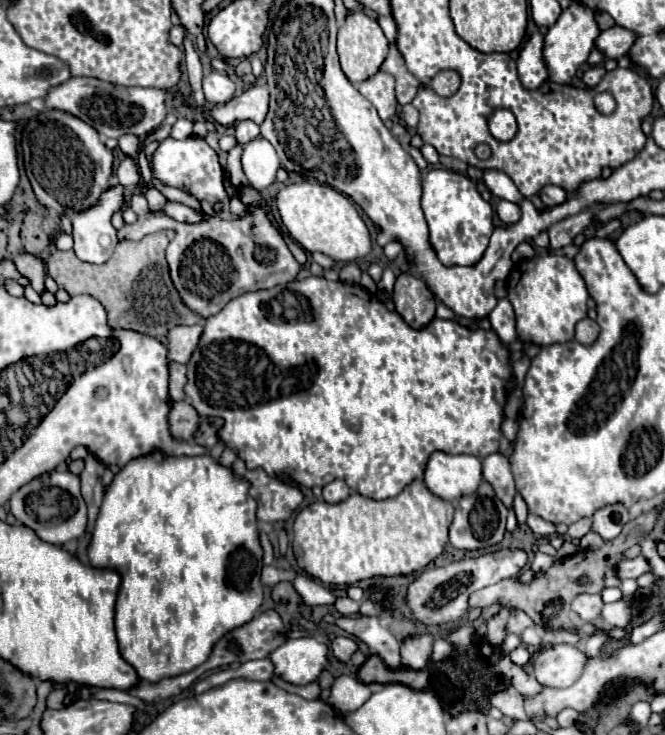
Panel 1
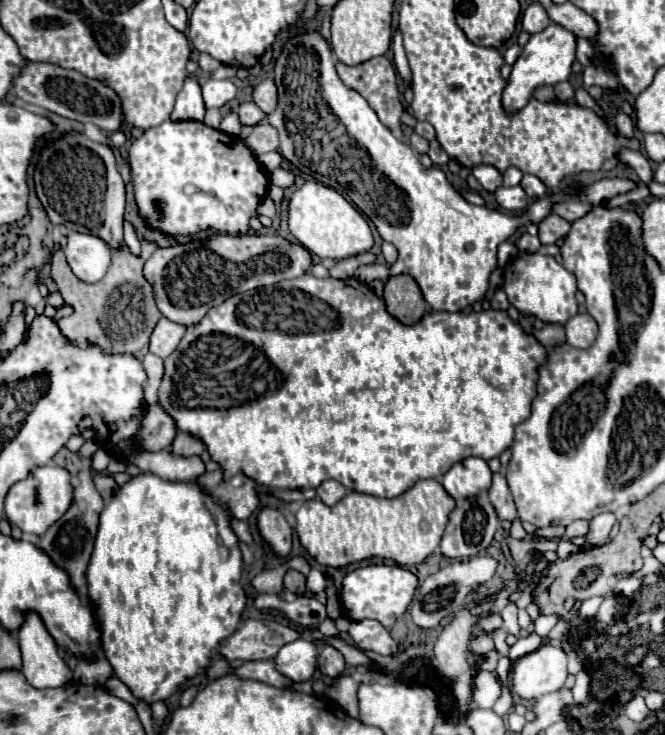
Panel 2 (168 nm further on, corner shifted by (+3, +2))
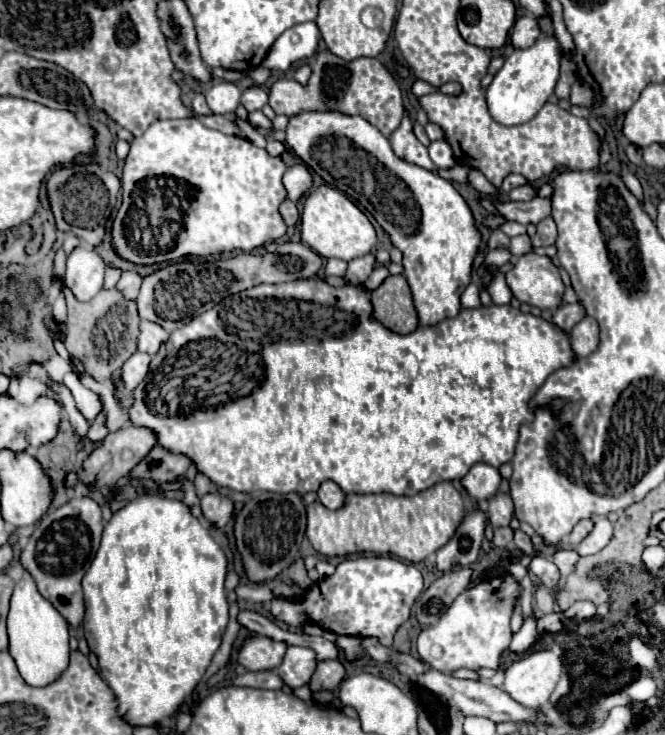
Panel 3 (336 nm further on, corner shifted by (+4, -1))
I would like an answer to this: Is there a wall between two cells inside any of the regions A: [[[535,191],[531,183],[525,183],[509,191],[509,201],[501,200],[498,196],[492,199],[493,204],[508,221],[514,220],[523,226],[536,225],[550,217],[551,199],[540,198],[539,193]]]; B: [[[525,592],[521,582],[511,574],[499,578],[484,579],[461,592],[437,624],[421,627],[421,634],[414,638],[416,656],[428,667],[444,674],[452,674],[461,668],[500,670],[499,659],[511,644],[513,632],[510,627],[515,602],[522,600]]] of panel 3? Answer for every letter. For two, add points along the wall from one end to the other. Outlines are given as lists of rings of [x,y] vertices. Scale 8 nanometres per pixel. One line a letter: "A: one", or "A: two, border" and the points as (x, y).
A: two, border (538, 194), (527, 200), (510, 199)
B: one

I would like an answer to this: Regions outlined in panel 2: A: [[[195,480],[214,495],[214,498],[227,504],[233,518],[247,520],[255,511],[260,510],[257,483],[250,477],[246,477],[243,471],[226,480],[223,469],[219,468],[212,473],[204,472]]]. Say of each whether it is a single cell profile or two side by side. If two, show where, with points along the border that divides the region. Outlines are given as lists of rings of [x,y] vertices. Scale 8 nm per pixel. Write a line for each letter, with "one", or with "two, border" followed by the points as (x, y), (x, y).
A: one

